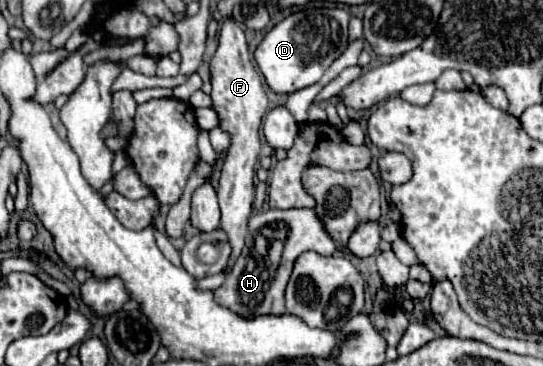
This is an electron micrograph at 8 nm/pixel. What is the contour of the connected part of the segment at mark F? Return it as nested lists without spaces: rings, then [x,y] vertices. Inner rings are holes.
[[[226,19],[222,23],[220,45],[212,57],[210,73],[212,73],[214,109],[222,119],[220,127],[224,131],[232,133],[232,145],[228,149],[224,169],[220,175],[220,185],[218,185],[218,203],[220,203],[220,213],[222,213],[220,229],[228,235],[228,241],[232,245],[232,253],[230,253],[228,265],[224,269],[230,269],[236,263],[236,259],[244,247],[244,237],[248,231],[248,217],[252,213],[252,201],[254,201],[254,171],[256,171],[258,153],[260,153],[258,127],[260,127],[262,115],[268,107],[262,77],[250,63],[244,31],[240,29],[240,25],[236,25],[230,19]]]

